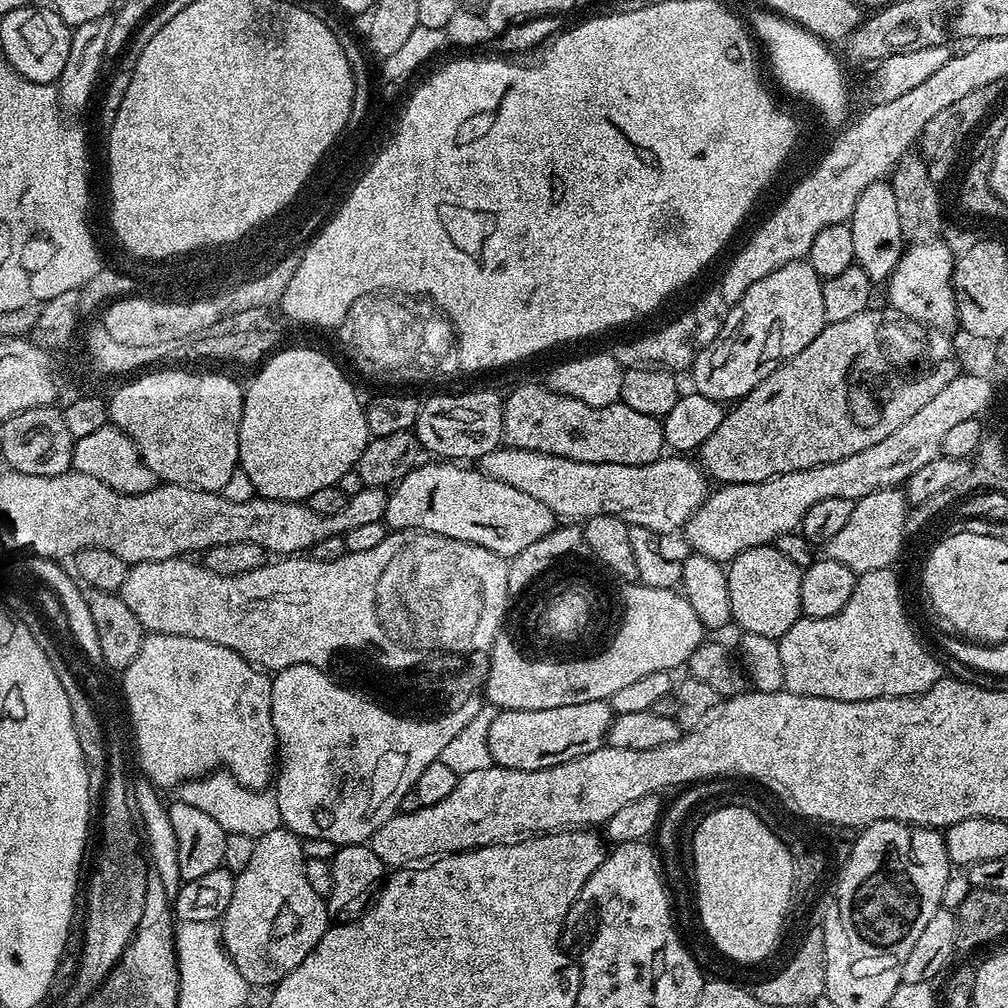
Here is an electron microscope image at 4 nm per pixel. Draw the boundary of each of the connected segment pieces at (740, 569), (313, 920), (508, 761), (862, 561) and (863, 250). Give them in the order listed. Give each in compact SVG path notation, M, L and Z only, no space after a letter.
M775 546L751 548L738 554L727 565L726 571L730 586L730 610L738 629L776 640L800 619L802 570L794 566L794 562L790 562L790 558L786 558L786 554L782 554Z
M281 826L270 830L270 834L259 837L254 846L254 854L250 862L241 872L235 873L234 894L230 898L230 906L226 906L226 914L219 921L220 943L224 945L225 952L238 966L238 974L246 978L249 986L268 984L274 986L294 966L318 946L322 934L330 927L330 917L325 897L314 894L310 882L306 879L306 866L304 865L304 846L301 837L294 835L287 828Z
M605 701L582 702L578 706L558 706L558 710L497 711L490 726L490 754L493 765L514 770L538 770L551 764L570 762L590 750L598 750L606 736L599 716L607 717L610 708Z
M899 487L883 488L874 494L866 494L853 503L850 518L834 538L826 545L827 559L842 562L854 573L892 568L900 559L896 548L902 545L903 522L910 504Z
M876 180L866 186L866 190L862 190L852 211L850 227L854 234L855 267L866 270L866 274L874 282L887 282L906 247L898 222L897 201L888 182Z

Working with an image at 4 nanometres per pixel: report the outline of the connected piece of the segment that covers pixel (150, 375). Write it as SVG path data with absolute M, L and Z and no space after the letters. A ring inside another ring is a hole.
M148 370L143 374L137 375L135 378L129 379L129 384L124 384L112 397L108 396L106 403L108 409L108 420L110 421L112 427L117 428L118 430L124 432L125 436L128 436L132 440L133 446L138 450L138 454L142 458L144 465L151 470L153 477L157 481L163 482L165 484L177 484L183 488L193 488L194 490L202 490L203 492L218 492L223 493L224 487L226 486L226 481L230 479L230 474L234 474L238 470L238 465L240 463L240 451L238 450L238 434L240 433L240 423L242 422L242 410L244 409L244 394L245 389L242 387L242 384L239 384L232 376L223 376L220 373L220 370L212 370L216 372L156 372L160 370Z

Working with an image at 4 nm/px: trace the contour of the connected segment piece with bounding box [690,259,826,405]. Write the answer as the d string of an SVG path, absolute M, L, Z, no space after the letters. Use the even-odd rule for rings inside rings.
M807 259L795 260L762 278L762 282L754 282L737 304L731 305L723 313L718 336L714 342L701 347L695 353L695 360L690 367L692 374L691 387L698 394L706 394L706 398L714 398L719 404L741 400L758 382L762 382L779 364L786 363L794 354L806 350L814 338L823 330L826 321L822 310L822 281L818 273L808 265Z

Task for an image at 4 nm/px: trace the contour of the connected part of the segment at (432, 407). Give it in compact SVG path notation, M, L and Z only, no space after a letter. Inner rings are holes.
M460 392L457 396L432 396L421 403L415 434L425 453L448 462L479 462L486 454L501 447L504 431L501 393Z

